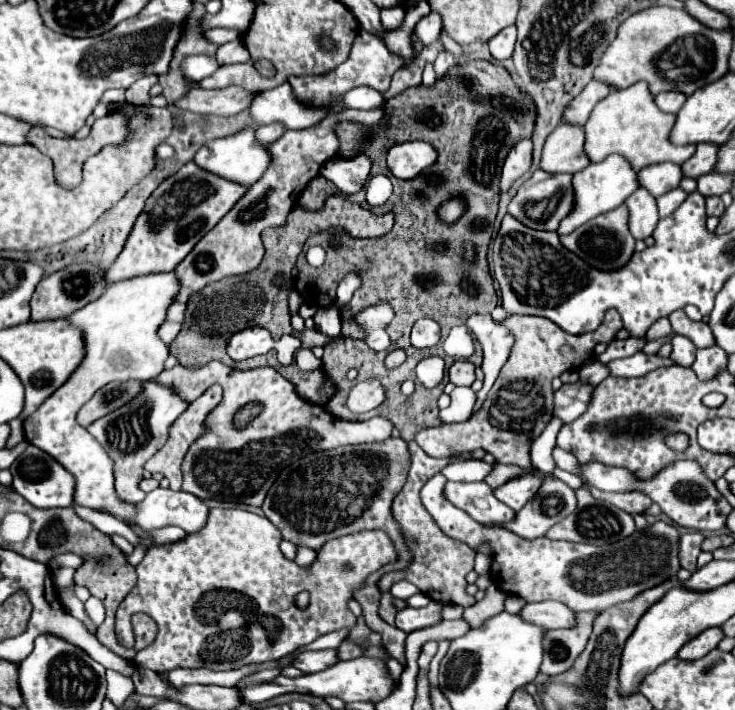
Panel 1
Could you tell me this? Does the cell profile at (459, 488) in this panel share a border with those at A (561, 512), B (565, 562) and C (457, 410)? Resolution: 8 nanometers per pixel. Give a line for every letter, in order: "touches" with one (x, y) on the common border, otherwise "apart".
A: touches (512, 520)
B: touches (466, 512)
C: apart

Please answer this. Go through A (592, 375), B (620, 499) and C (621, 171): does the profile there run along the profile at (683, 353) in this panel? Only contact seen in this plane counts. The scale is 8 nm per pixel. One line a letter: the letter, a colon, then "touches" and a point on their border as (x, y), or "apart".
A: apart
B: apart
C: apart

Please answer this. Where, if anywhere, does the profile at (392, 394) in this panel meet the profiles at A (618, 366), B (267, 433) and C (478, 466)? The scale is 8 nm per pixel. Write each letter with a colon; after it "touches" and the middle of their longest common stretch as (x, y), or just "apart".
A: apart
B: touches (383, 417)
C: apart

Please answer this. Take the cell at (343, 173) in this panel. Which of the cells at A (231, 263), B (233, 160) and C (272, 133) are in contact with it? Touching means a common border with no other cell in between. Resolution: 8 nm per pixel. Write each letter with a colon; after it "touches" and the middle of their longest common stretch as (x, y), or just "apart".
A: touches (326, 162)
B: apart
C: apart

